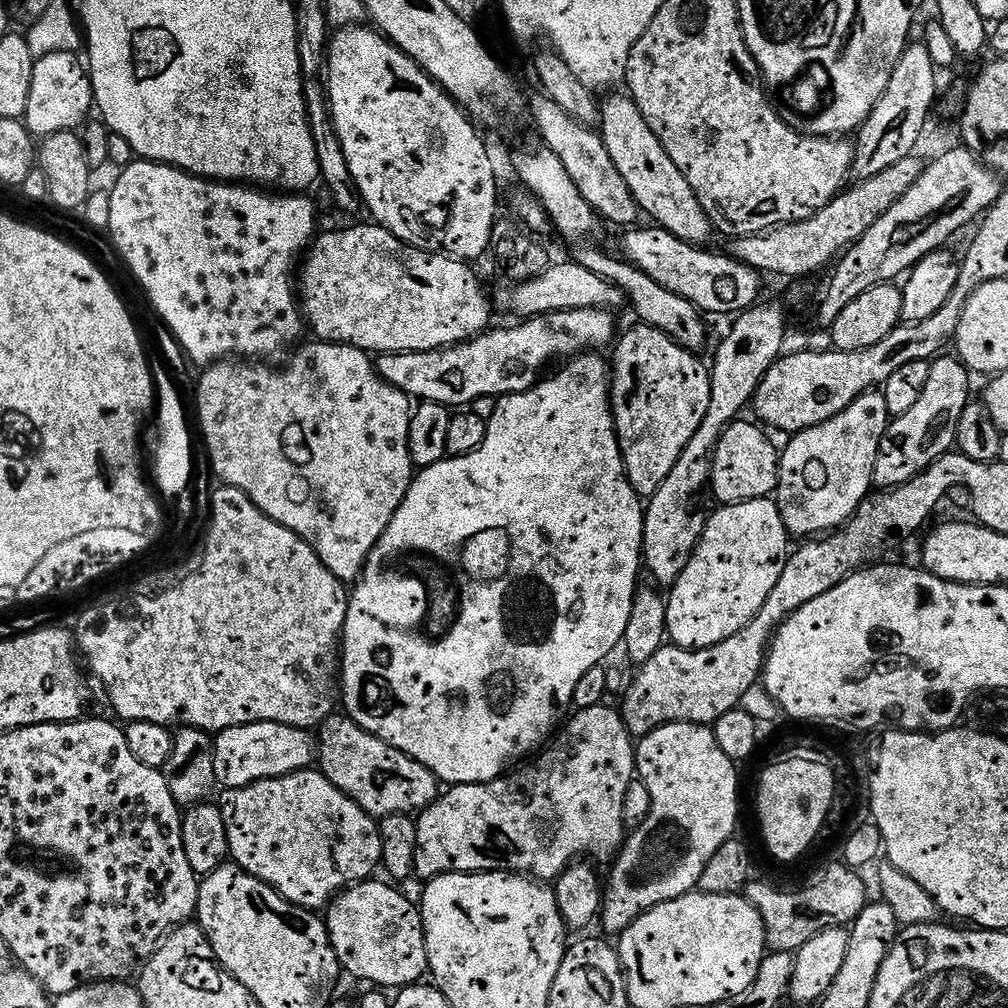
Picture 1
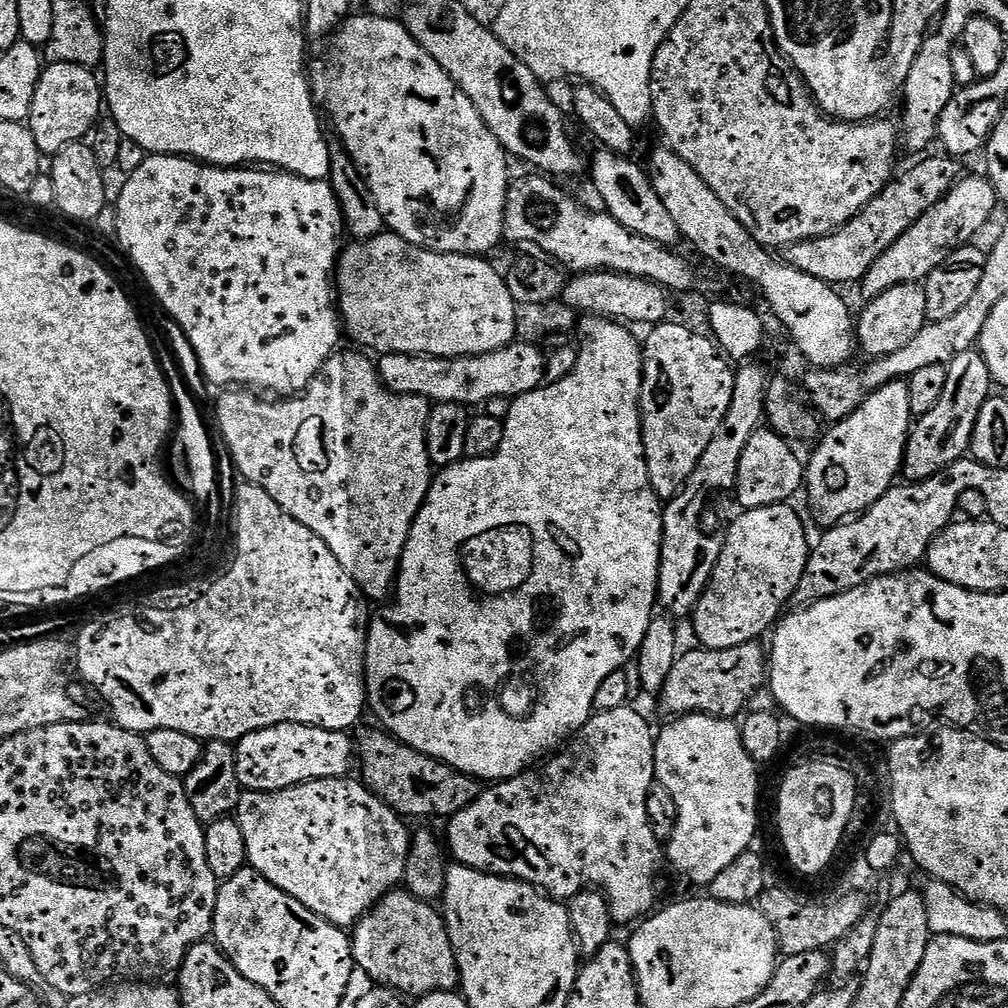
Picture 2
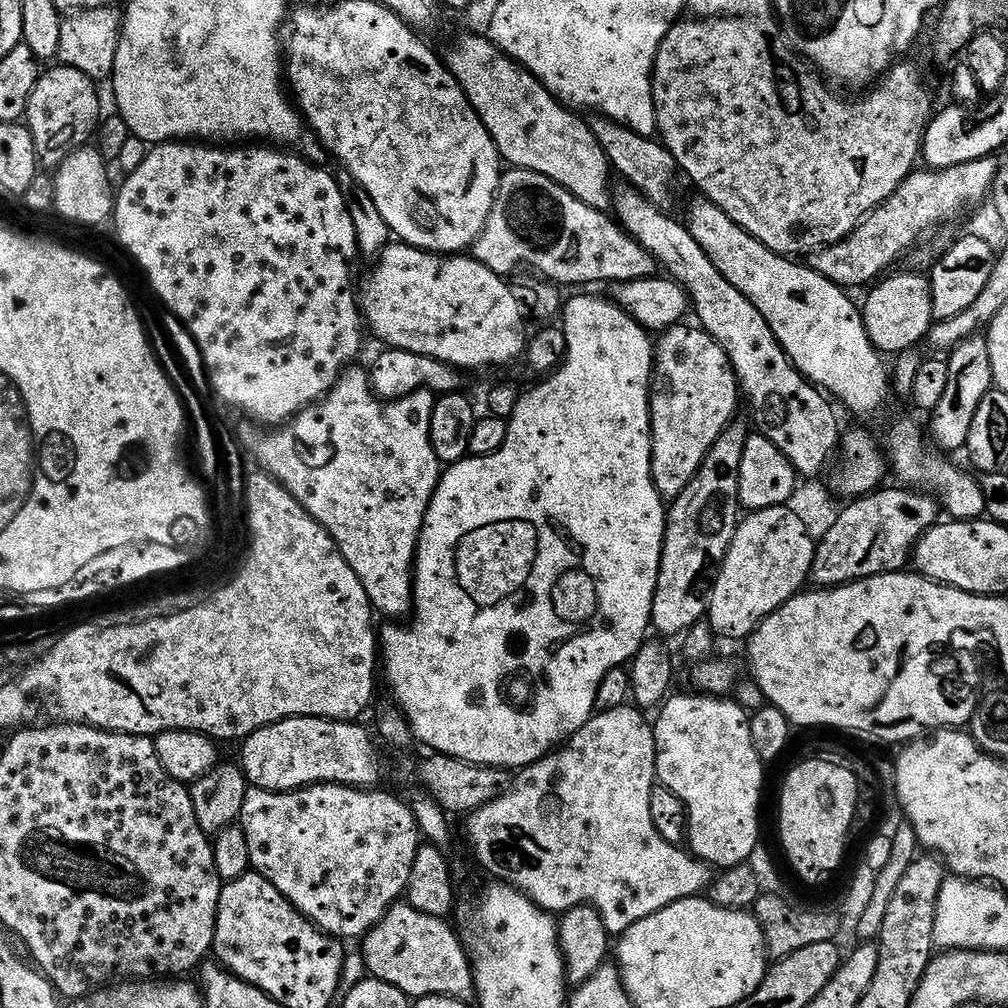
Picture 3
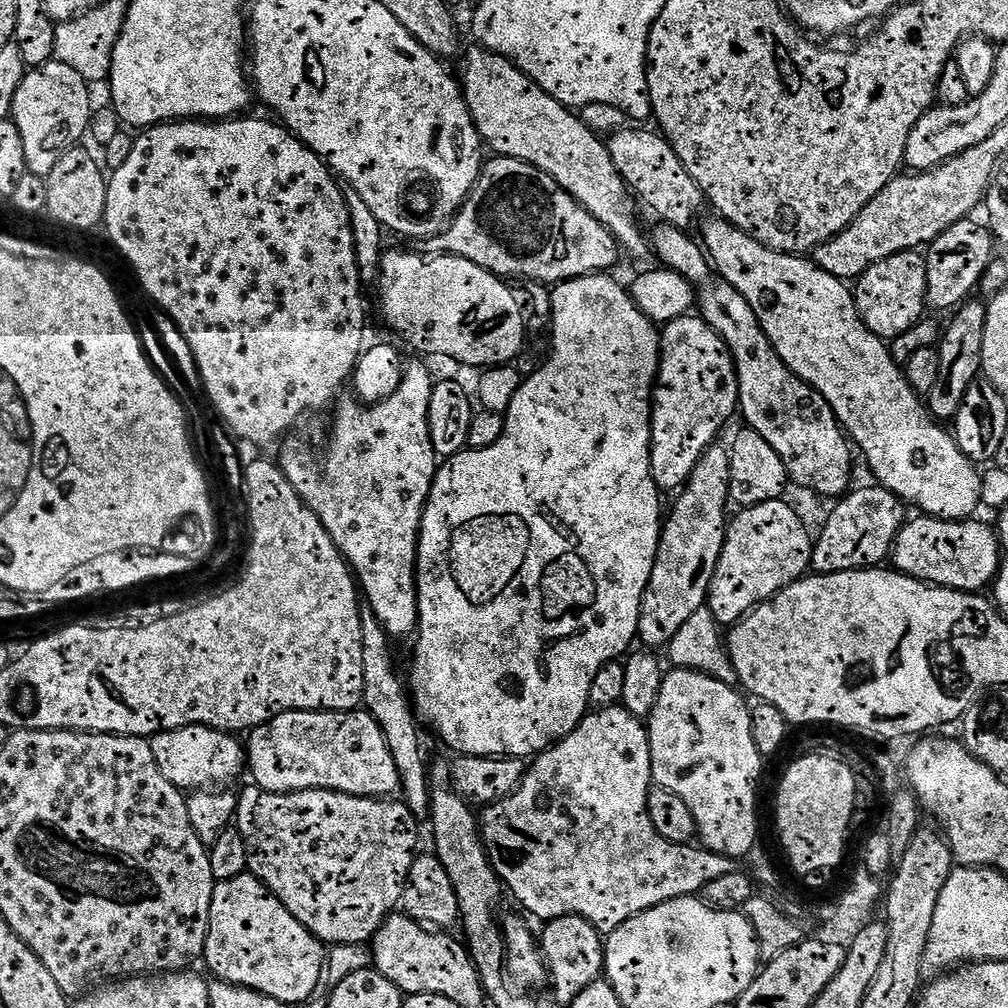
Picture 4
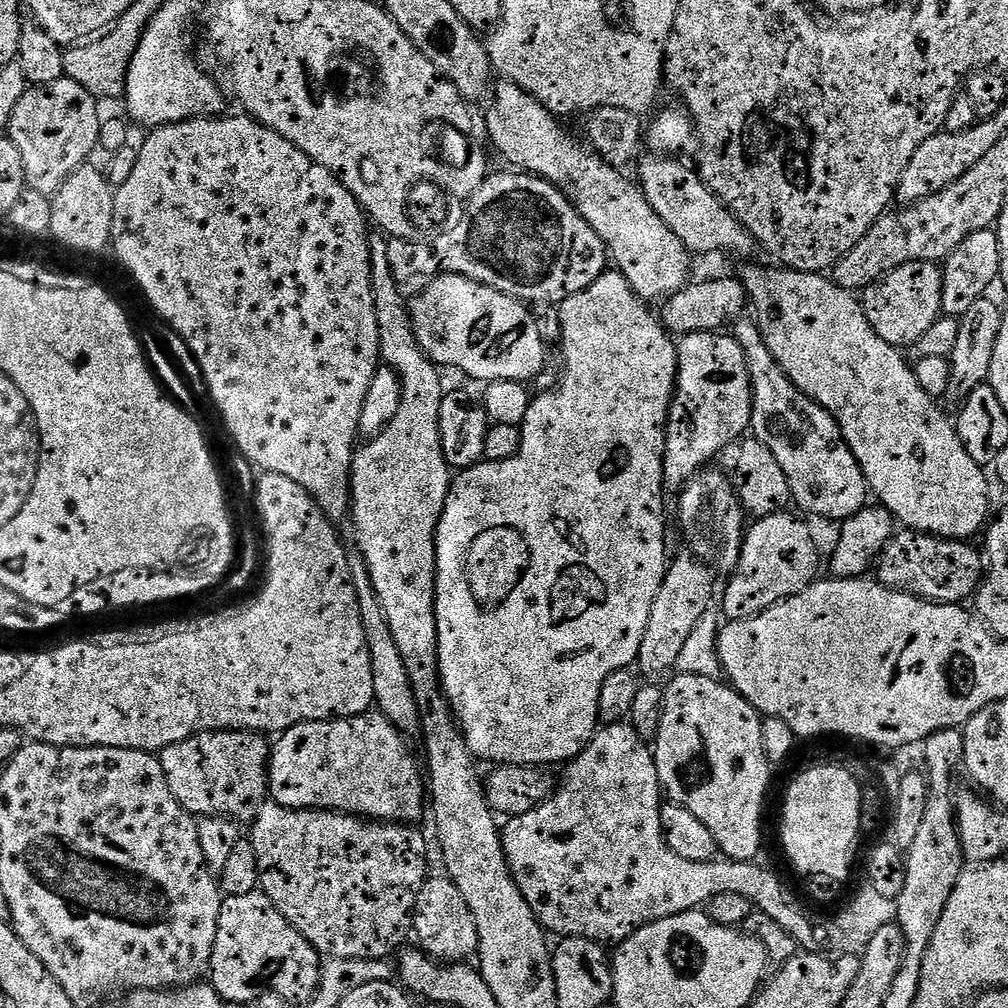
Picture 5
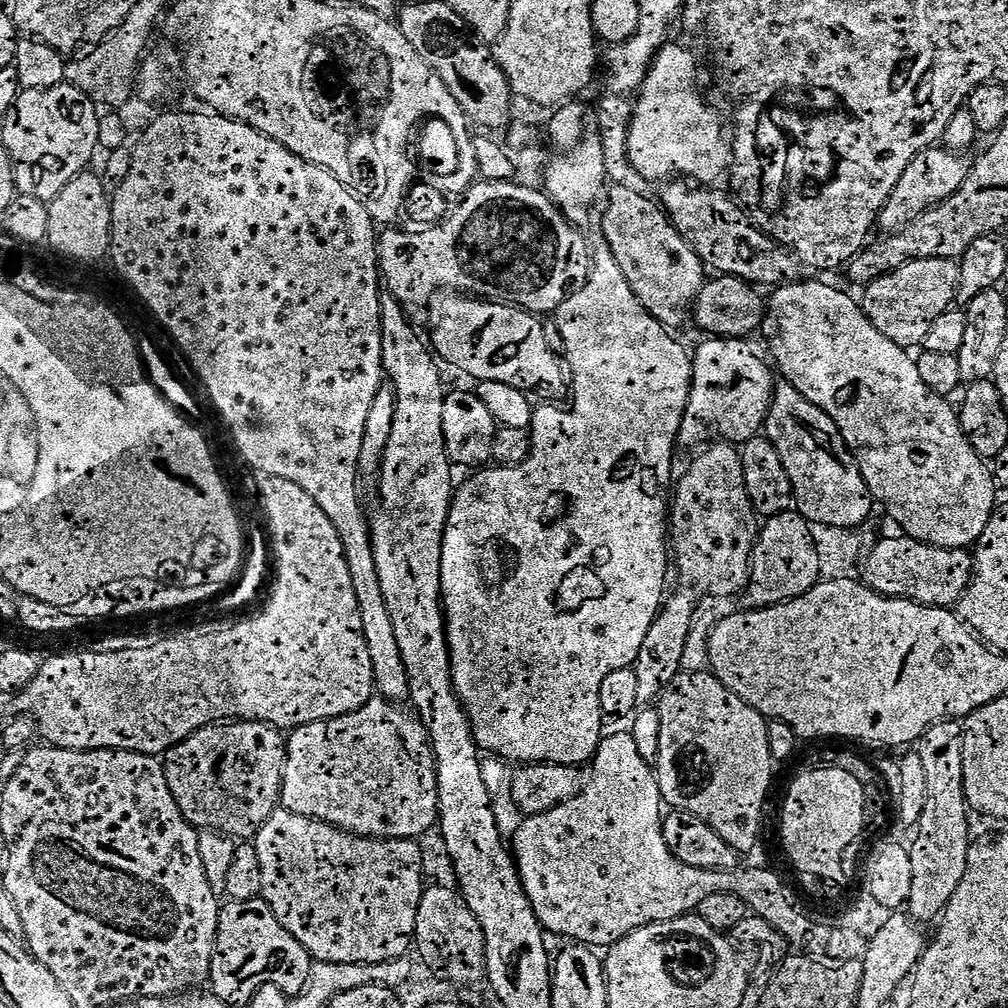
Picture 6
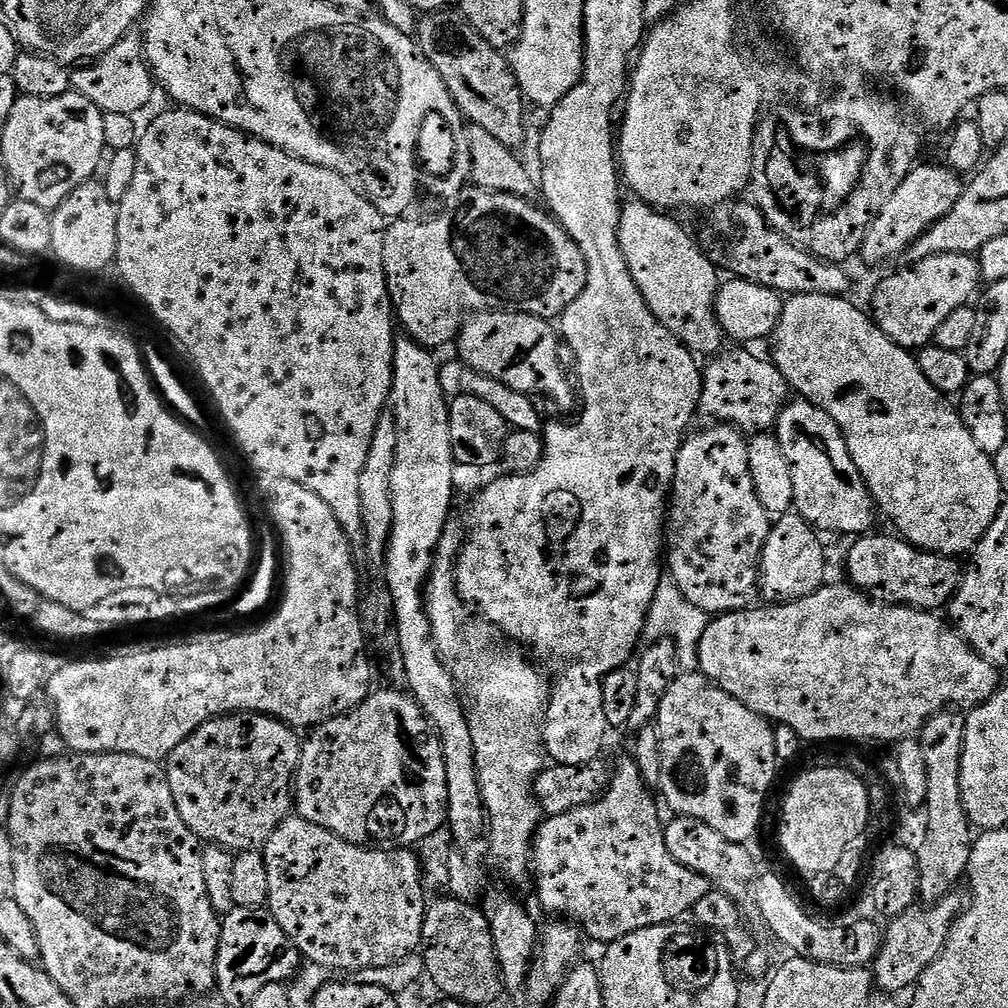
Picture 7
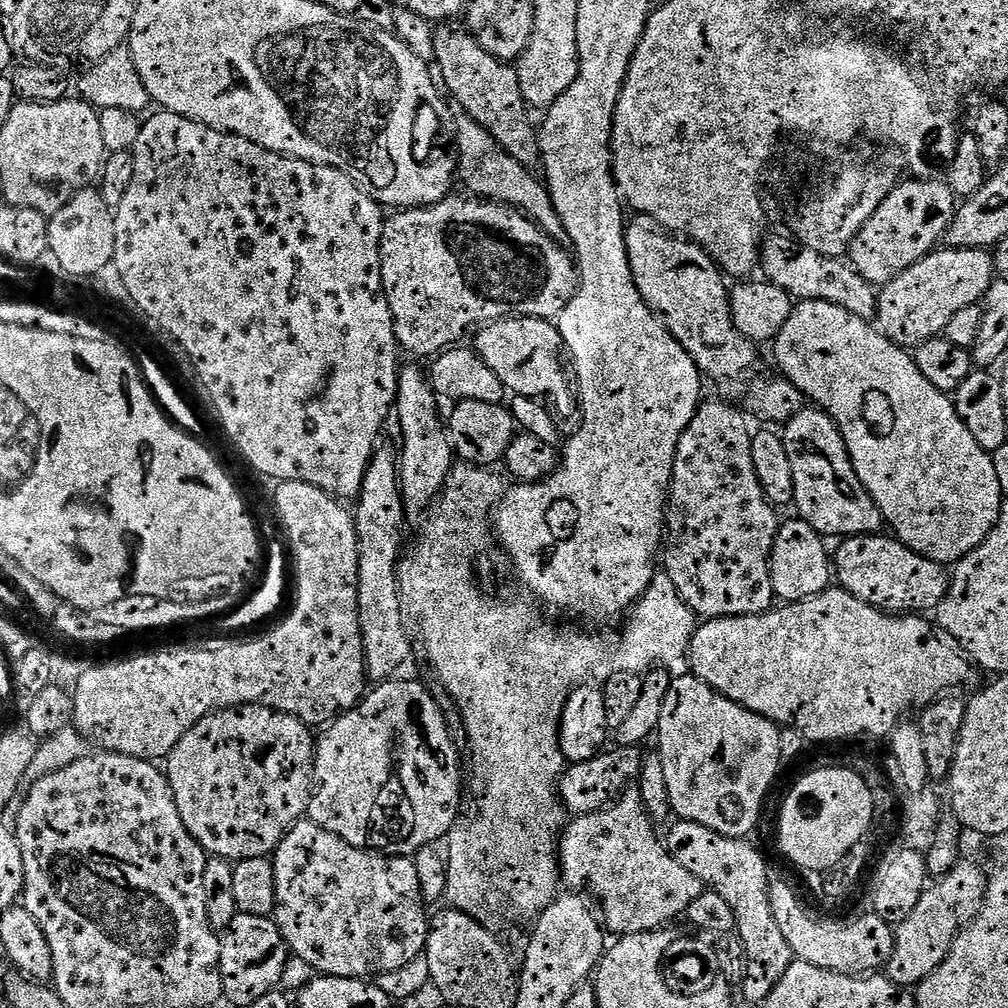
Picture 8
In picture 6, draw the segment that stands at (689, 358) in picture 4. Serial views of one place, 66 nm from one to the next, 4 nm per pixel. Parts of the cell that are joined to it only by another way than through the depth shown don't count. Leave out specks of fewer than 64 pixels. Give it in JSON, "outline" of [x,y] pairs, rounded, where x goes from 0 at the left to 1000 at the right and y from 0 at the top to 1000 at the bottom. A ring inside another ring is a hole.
{"outline":[[[698,335],[698,338],[691,343],[690,349],[688,345],[688,352],[687,353],[687,386],[681,403],[681,411],[677,415],[677,423],[675,424],[674,439],[678,443],[680,440],[683,444],[691,443],[690,445],[693,445],[707,436],[705,433],[709,429],[711,438],[721,438],[727,442],[737,442],[744,435],[757,430],[758,420],[762,414],[764,399],[766,398],[767,366],[764,364],[763,358],[761,356],[758,358],[742,340],[741,336]]]}

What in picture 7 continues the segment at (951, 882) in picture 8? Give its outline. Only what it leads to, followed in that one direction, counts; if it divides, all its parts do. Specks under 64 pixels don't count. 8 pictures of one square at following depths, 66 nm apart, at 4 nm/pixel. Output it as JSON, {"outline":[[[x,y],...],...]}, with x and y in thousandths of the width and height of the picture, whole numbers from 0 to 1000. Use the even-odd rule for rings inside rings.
{"outline":[[[937,889],[934,893],[904,901],[880,914],[877,937],[867,953],[867,975],[870,981],[881,986],[900,985],[913,973],[919,958],[923,958],[933,948],[946,915],[958,900],[957,894],[952,894],[950,889]]]}

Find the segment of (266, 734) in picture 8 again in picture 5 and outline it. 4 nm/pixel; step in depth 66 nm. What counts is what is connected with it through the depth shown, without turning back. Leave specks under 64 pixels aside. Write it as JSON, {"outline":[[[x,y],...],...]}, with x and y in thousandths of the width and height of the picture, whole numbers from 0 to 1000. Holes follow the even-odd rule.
{"outline":[[[200,726],[197,730],[189,730],[188,734],[159,743],[157,753],[173,792],[177,792],[177,796],[185,805],[189,806],[191,811],[226,810],[235,815],[249,815],[253,813],[268,790],[268,738],[262,734],[265,733],[257,726]]]}

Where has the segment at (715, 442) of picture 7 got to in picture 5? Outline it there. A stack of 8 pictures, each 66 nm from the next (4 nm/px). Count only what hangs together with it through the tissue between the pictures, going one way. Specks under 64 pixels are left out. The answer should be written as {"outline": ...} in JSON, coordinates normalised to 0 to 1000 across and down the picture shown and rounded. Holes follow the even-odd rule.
{"outline":[[[703,462],[690,469],[690,473],[674,489],[675,520],[687,528],[699,528],[710,535],[710,544],[714,547],[714,560],[721,565],[729,564],[734,556],[734,547],[738,541],[740,527],[740,509],[730,491],[729,479],[721,467],[713,468],[710,462]]]}

